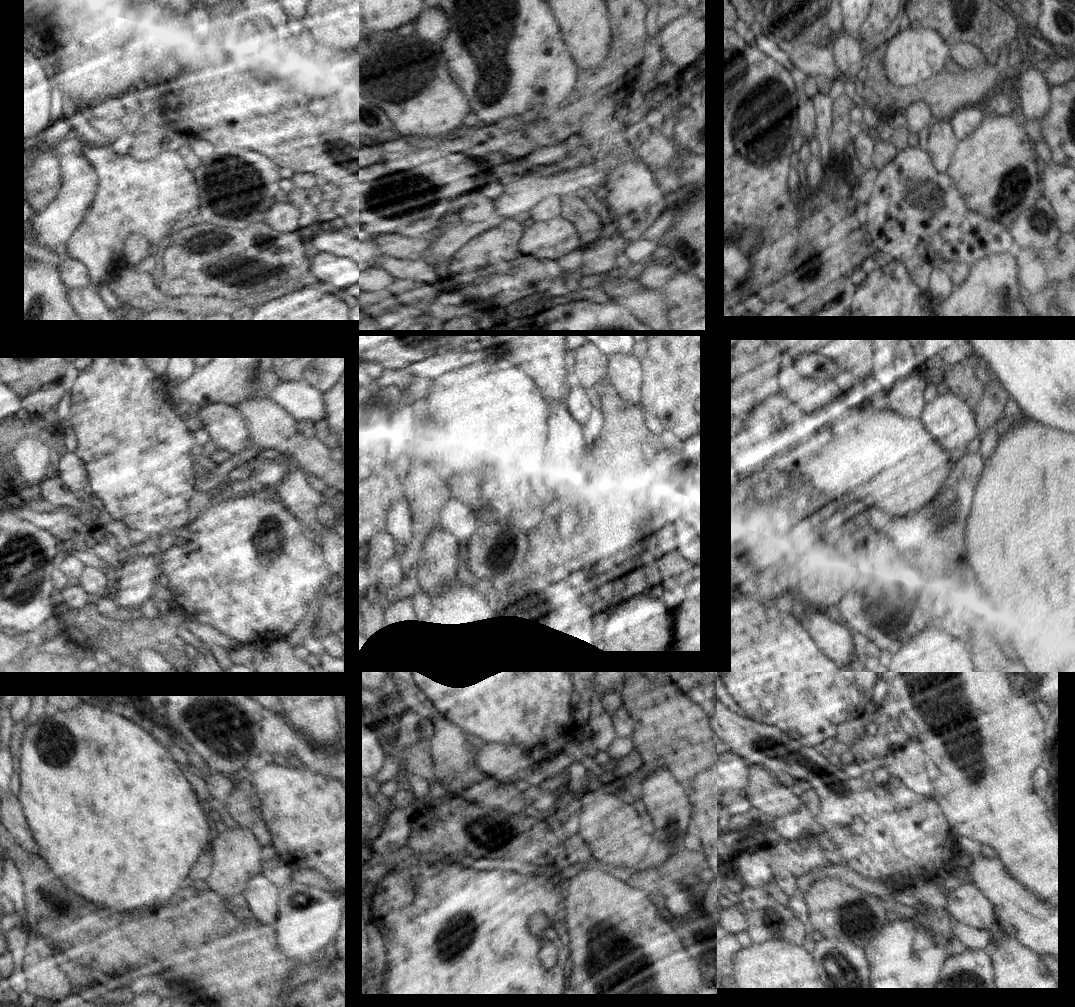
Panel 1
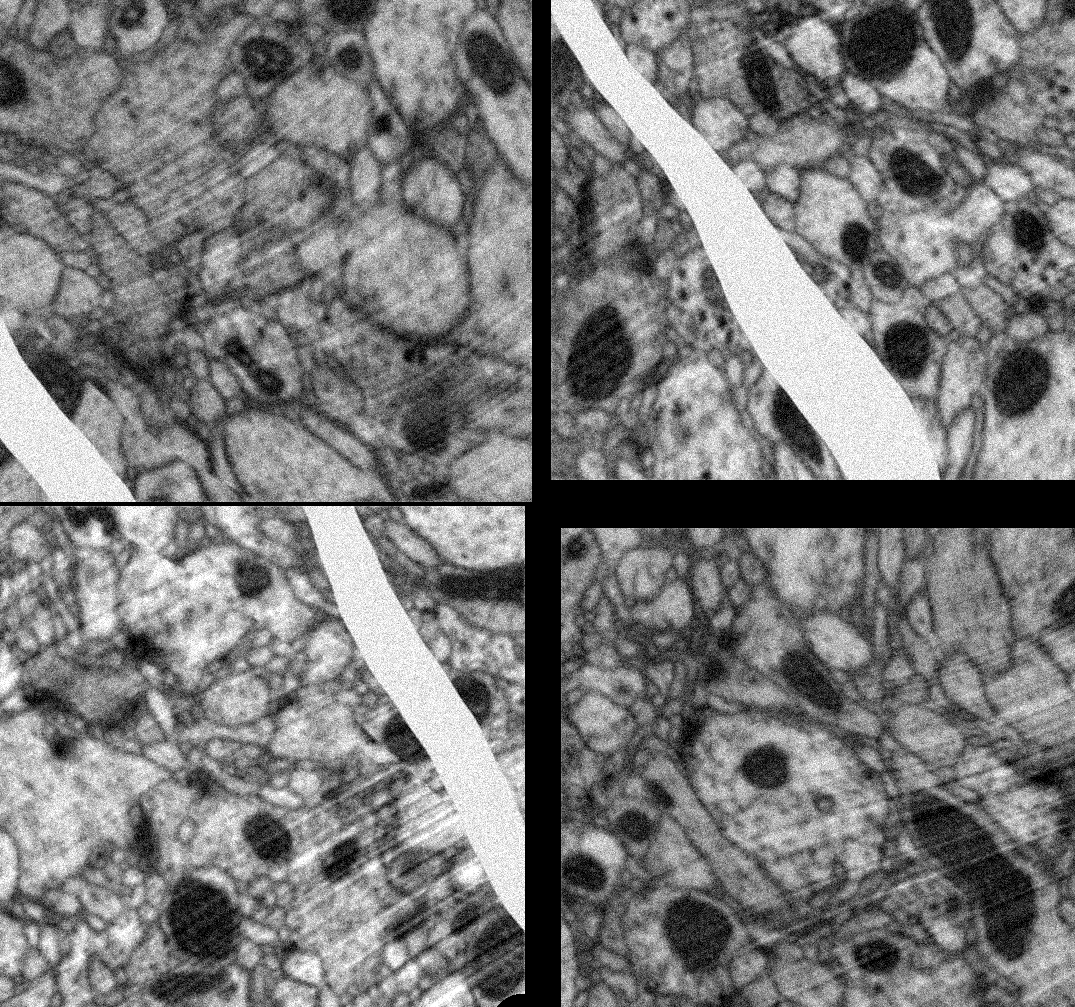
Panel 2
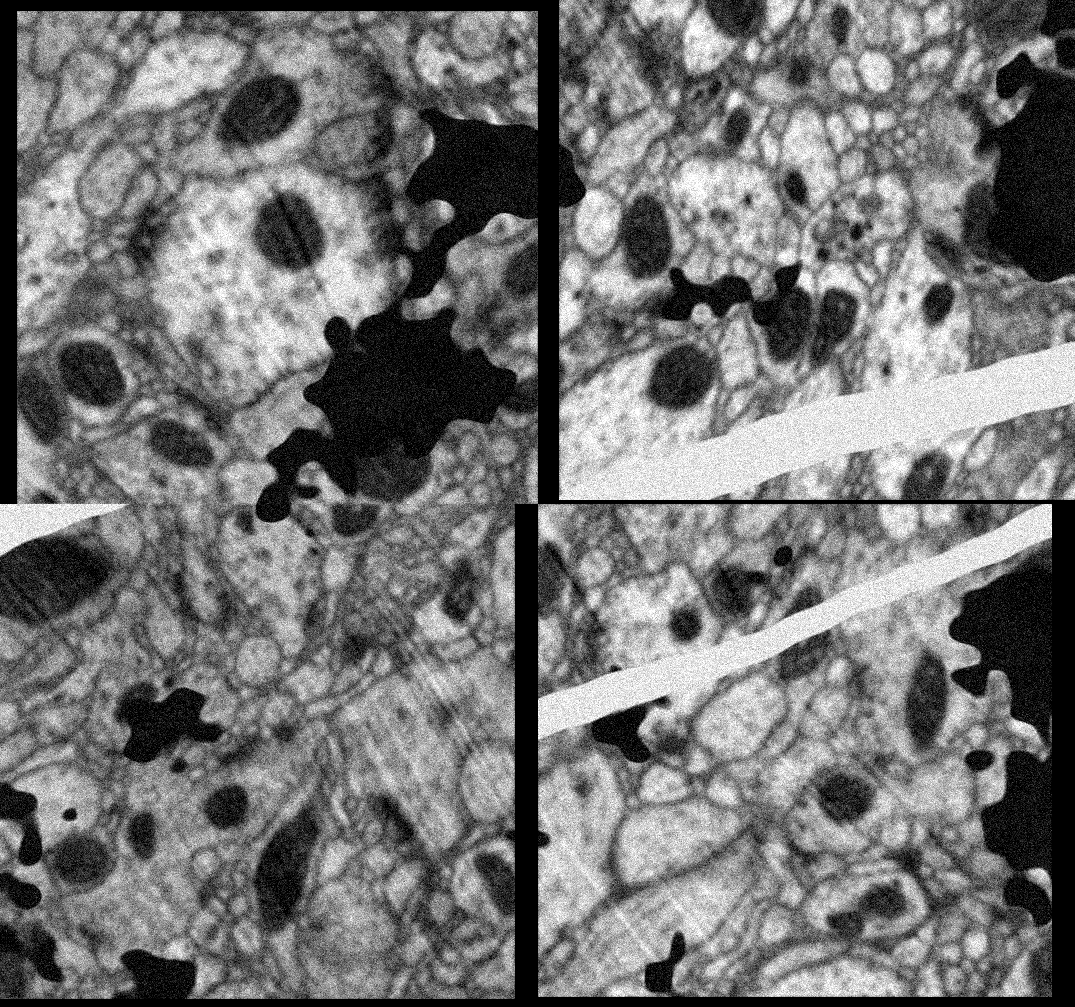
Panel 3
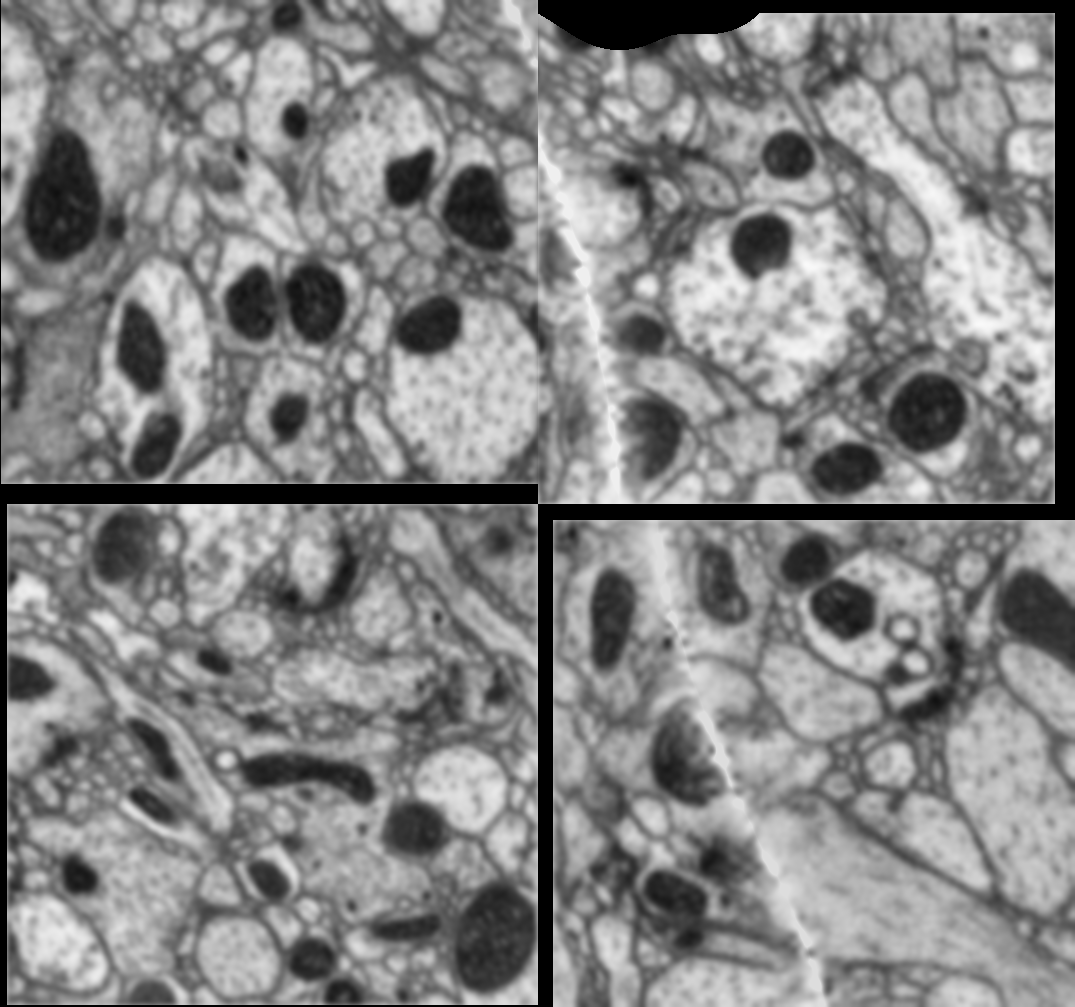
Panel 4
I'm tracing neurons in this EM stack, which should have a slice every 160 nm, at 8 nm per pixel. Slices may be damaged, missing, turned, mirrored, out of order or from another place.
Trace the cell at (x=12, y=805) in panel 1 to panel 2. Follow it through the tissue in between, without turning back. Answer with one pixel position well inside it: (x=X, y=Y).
(x=416, y=548)

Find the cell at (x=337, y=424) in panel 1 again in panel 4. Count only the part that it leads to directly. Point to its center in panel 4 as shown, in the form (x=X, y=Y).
(x=373, y=331)

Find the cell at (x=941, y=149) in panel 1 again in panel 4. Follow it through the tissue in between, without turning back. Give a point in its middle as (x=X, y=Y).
(x=224, y=117)

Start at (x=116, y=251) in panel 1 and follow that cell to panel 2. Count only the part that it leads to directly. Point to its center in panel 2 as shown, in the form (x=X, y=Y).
(x=116, y=944)

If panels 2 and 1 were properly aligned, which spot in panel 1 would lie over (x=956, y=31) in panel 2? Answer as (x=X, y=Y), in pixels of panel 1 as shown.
(x=495, y=61)

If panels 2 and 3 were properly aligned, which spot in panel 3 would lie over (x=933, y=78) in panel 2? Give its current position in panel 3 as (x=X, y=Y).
(x=700, y=38)

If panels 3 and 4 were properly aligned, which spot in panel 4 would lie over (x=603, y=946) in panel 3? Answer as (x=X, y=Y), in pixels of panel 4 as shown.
(x=979, y=929)

